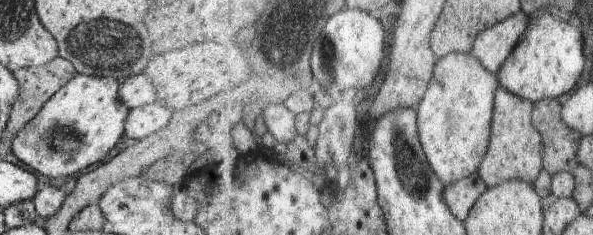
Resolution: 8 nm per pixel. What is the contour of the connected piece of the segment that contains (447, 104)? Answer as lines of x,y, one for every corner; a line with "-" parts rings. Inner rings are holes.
473,52
452,53
443,57
434,84
420,102
419,125
421,137
432,166
448,185
479,172
491,148
495,125
498,90
502,86
499,74
492,72

